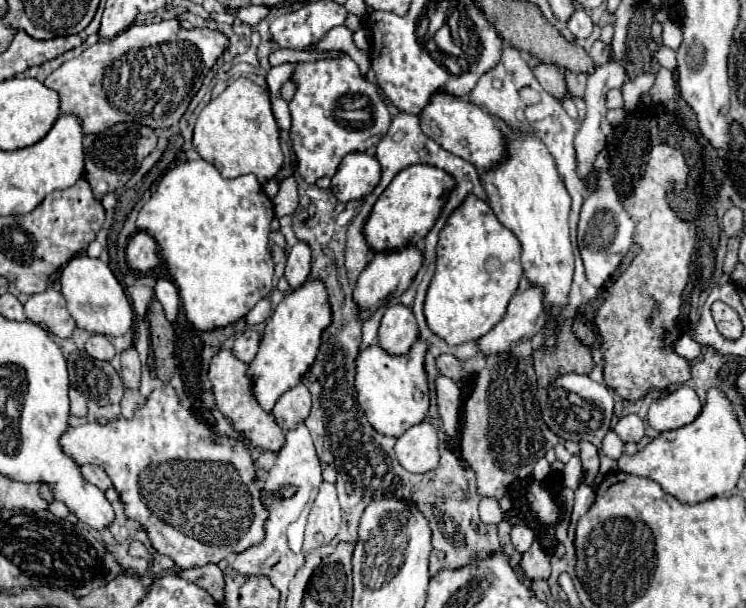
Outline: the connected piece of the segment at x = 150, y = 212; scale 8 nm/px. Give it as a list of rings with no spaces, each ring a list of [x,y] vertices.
[[[194,160],[178,164],[168,170],[152,198],[142,206],[136,220],[139,231],[147,231],[156,240],[156,256],[132,256],[128,254],[128,264],[138,272],[152,272],[164,260],[164,266],[178,286],[184,314],[198,330],[216,330],[244,318],[258,300],[262,300],[272,290],[274,262],[268,250],[270,222],[274,218],[272,200],[264,194],[256,176],[238,176],[234,180],[224,180],[220,172],[206,160]]]

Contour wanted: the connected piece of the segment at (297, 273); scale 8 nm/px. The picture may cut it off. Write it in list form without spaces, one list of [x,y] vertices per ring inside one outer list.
[[[298,242],[290,250],[290,254],[288,254],[284,276],[286,276],[288,284],[294,290],[300,288],[308,280],[308,274],[310,274],[310,256],[312,256],[312,252],[310,252],[308,244],[304,244],[304,242]]]

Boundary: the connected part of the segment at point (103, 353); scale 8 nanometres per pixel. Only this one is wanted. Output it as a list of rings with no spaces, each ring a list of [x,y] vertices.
[[[94,334],[94,336],[88,338],[86,352],[97,360],[110,361],[114,358],[114,346],[112,346],[112,342],[106,336],[102,336],[102,334]]]

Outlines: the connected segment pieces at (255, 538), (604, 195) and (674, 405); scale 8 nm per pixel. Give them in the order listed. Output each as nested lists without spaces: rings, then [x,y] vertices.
[[[172,386],[154,390],[132,420],[118,418],[106,426],[68,426],[68,432],[60,436],[60,448],[78,464],[96,464],[108,472],[128,518],[140,522],[156,552],[168,554],[178,568],[196,568],[208,562],[218,564],[228,554],[244,552],[264,538],[268,512],[260,504],[260,490],[254,484],[256,472],[250,450],[244,448],[242,442],[220,436],[216,430],[202,424],[198,416],[190,414],[190,410],[182,408]]]
[[[606,150],[598,154],[594,166],[600,172],[600,180],[598,180],[598,188],[584,200],[580,222],[578,222],[578,246],[580,246],[582,260],[584,260],[588,282],[596,288],[602,288],[632,246],[634,222],[624,210],[624,206],[620,204],[618,194],[614,190],[612,178],[608,174],[608,152]]]
[[[680,386],[672,392],[664,392],[650,404],[648,422],[658,432],[676,430],[690,424],[702,412],[702,402],[690,386]]]

